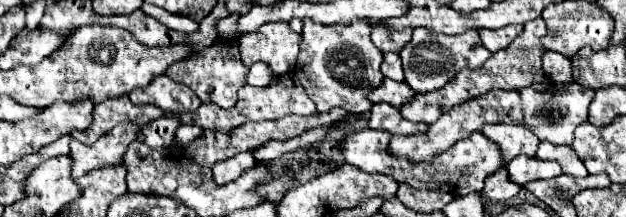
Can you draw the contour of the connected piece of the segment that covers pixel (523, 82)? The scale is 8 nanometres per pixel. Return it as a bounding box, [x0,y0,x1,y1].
[400,18,546,124]

